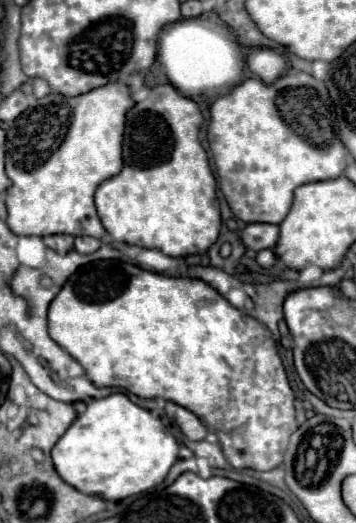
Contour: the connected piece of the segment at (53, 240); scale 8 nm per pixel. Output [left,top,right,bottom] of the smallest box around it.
[42,234,74,254]

